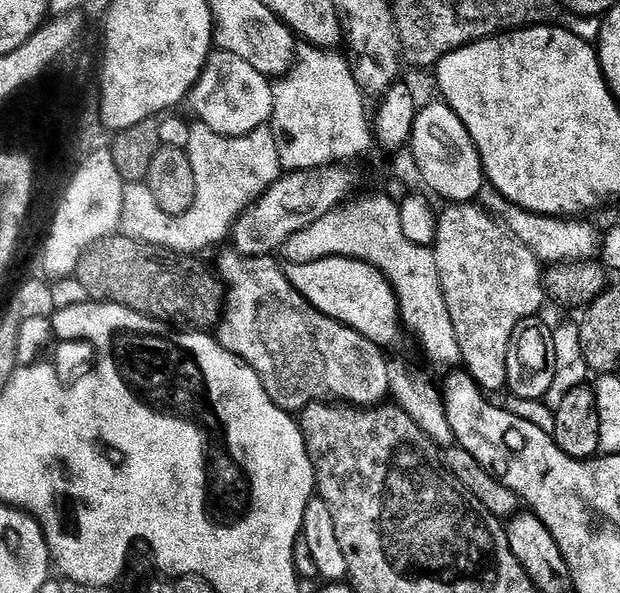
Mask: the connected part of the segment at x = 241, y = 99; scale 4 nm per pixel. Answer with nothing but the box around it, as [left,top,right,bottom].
[200,59,276,136]

